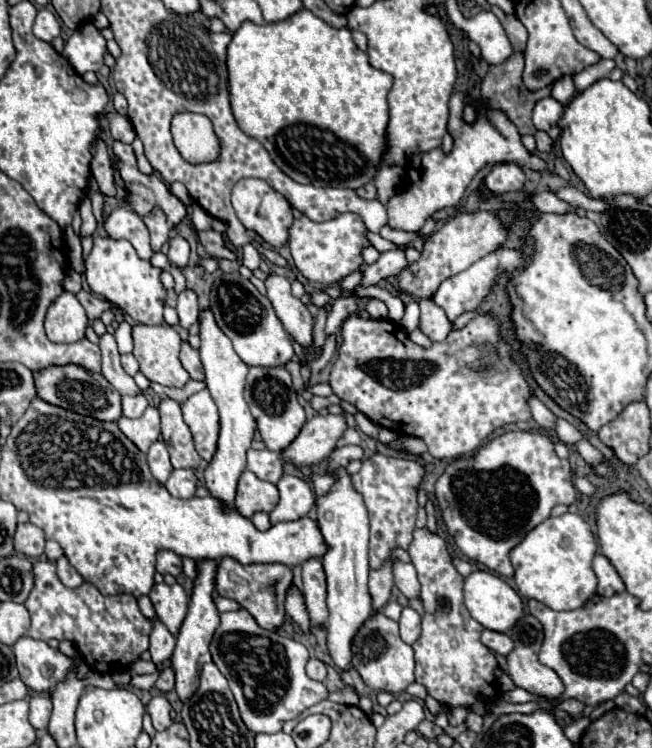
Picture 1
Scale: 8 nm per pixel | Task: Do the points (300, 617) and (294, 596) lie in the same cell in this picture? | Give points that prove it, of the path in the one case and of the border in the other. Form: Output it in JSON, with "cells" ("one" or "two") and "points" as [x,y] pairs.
{"cells":"one","points":[[296,607]]}

